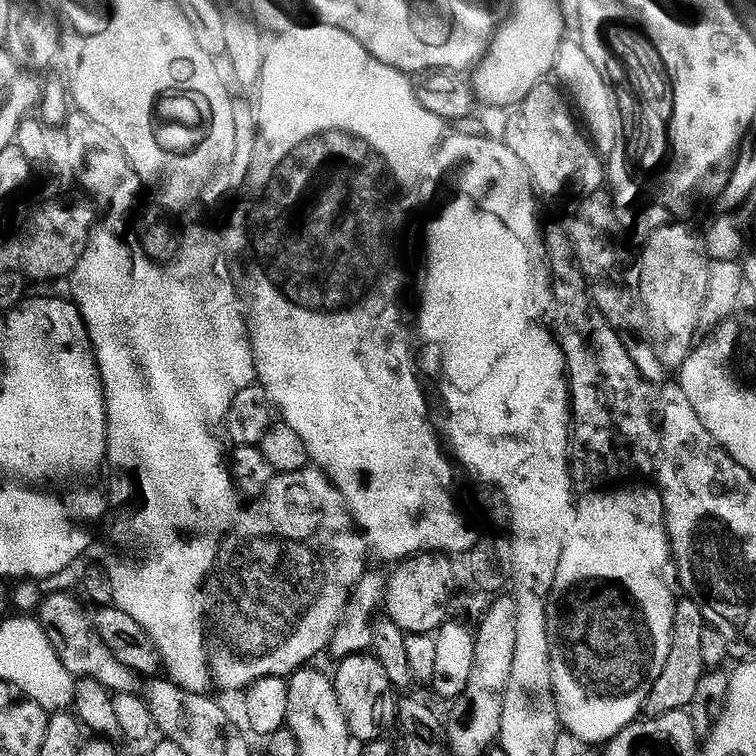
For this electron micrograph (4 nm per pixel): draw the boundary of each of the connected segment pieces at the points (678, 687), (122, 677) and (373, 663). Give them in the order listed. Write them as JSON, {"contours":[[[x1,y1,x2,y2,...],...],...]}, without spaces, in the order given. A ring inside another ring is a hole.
{"contours":[[[687,598,677,599,670,654,666,658,662,674,658,674,658,682,654,682,654,686,644,703,643,715,645,717,651,718,678,712,676,704,680,704,684,709,689,707,688,696,694,696,694,693,697,692,698,682,702,682,706,671,701,653,701,637,705,627,704,615,698,602]],[[63,590,47,593,38,609,38,619,40,625,48,631,58,658,62,658,62,666,66,666,72,676,102,682,102,686,106,686,113,694,137,691,137,674,119,664,113,645,104,642,96,632,89,609,84,609,70,593]],[[372,654,348,656,336,664,334,683,338,702,342,706,342,714,346,714,346,722,353,737,357,741,381,739,392,727,396,728,398,691,386,676,382,662]]]}

